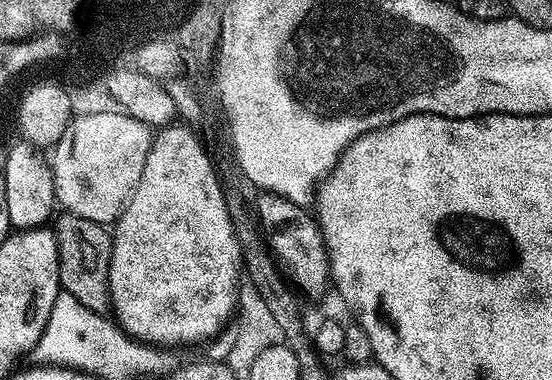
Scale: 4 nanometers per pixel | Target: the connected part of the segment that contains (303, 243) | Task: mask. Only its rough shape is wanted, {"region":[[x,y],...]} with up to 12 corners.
{"region":[[263,194],[259,227],[275,263],[311,300],[331,263],[316,217]]}

